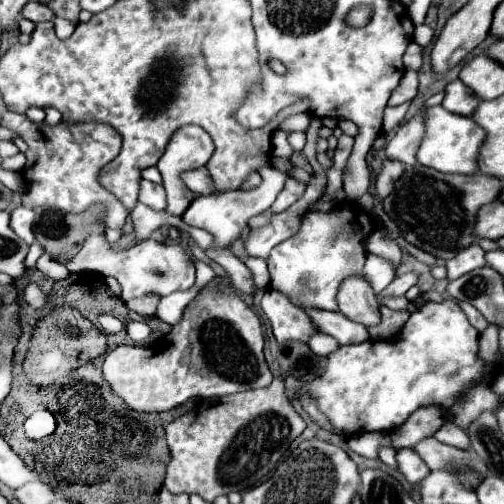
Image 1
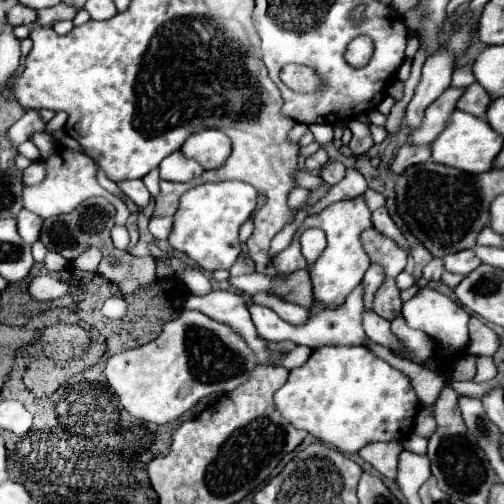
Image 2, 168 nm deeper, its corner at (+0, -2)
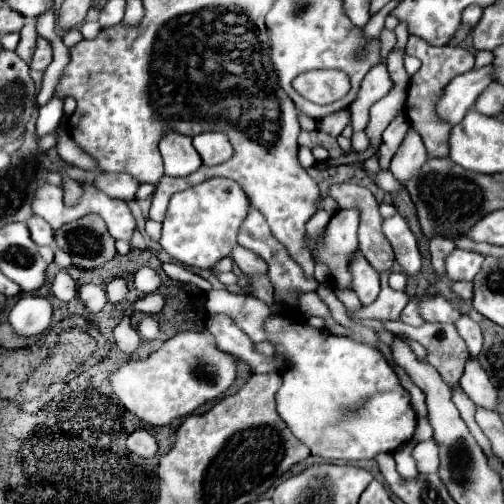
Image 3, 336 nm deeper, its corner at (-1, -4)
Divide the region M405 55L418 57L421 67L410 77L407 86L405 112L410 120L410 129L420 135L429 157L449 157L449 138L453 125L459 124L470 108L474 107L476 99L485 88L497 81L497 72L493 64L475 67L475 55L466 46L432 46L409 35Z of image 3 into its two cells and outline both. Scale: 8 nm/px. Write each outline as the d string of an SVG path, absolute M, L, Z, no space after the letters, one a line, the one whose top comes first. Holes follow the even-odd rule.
M409 35L406 43L405 55L418 57L421 60L421 67L414 76L410 77L407 86L407 97L405 101L405 112L410 120L410 129L415 130L420 135L424 147L429 157L449 157L449 138L453 125L444 121L437 112L438 102L443 94L444 88L455 76L469 72L475 68L475 55L467 50L466 46L432 46L417 38Z
M493 64L473 68L469 72L455 76L443 90L437 105L437 112L442 119L452 125L459 124L476 99L485 88L497 81L497 72Z

